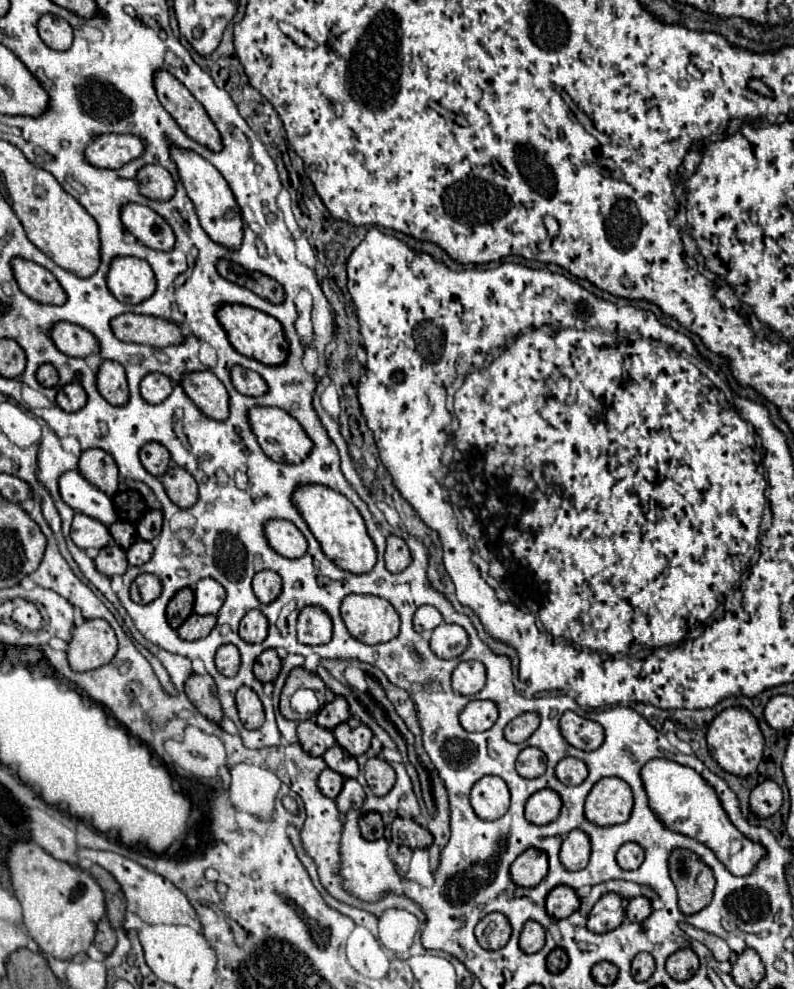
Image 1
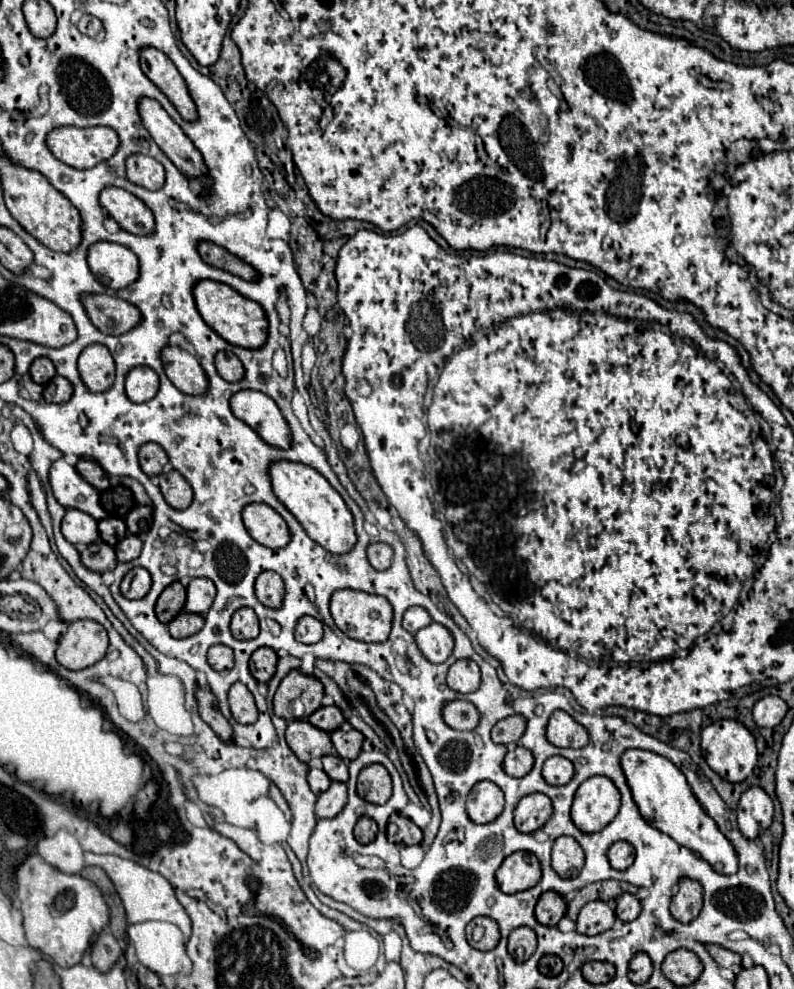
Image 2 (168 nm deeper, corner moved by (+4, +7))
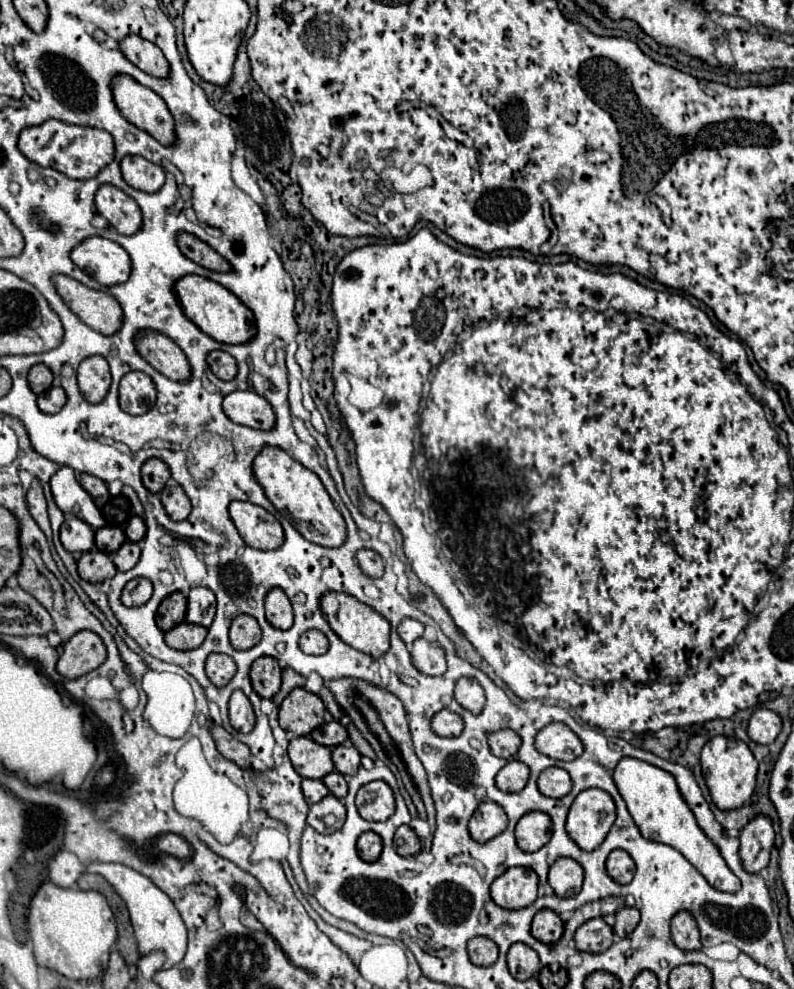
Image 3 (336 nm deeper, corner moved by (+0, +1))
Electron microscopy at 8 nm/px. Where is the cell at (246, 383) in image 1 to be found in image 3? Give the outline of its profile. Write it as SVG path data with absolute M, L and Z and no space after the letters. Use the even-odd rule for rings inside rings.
M212 351L208 355L208 365L210 365L212 373L222 381L230 381L230 379L234 379L234 375L238 375L236 359L232 355L228 355L226 351Z

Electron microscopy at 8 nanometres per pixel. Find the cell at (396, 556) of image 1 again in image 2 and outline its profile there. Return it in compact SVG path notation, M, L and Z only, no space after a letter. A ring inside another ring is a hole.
M370 543L368 549L366 549L366 557L370 561L370 565L378 571L384 571L390 567L390 561L392 561L392 547L386 545L386 543Z

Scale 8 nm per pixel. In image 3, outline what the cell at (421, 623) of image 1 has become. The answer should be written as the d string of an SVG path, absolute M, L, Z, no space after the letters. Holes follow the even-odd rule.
M404 619L404 621L400 623L400 627L398 627L398 635L400 635L400 639L402 639L406 645L412 645L414 639L422 637L424 629L426 629L424 623L420 623L420 621L416 621L416 619Z

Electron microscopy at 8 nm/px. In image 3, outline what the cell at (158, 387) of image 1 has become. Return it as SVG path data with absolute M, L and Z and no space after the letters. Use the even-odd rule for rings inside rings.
M130 371L120 381L120 407L130 415L142 415L154 407L154 381L142 371Z

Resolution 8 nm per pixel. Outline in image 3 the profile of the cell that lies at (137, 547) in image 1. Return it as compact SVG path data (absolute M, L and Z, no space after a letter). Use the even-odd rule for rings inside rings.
M126 541L114 555L112 555L112 561L114 565L118 567L118 571L128 571L132 569L140 559L140 547L138 543L132 543L132 541Z

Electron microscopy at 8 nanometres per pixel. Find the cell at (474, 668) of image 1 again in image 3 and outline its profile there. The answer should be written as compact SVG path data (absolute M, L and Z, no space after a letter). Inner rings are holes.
M470 677L458 679L454 697L462 707L466 707L472 713L480 713L484 707L484 691L476 679L470 679Z

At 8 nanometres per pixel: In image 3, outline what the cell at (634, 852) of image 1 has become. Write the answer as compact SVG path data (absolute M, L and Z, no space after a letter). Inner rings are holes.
M616 849L608 855L608 861L606 861L606 869L610 873L610 877L616 881L616 883L630 883L632 877L634 877L634 871L636 871L636 865L634 865L634 859L624 851L624 849Z

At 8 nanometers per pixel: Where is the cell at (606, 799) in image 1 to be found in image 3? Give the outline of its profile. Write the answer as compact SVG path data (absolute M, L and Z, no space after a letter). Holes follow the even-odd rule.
M586 789L582 791L568 813L566 831L578 843L580 849L592 851L596 849L616 819L614 799L602 789Z

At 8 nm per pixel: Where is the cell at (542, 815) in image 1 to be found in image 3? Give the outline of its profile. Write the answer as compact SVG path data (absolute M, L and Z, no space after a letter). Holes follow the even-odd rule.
M530 811L522 815L522 819L516 825L516 843L522 851L538 851L542 845L550 841L550 835L550 815L542 811Z

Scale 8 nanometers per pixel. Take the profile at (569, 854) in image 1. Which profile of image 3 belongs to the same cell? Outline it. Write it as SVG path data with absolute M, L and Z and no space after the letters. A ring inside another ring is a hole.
M570 857L556 859L548 873L548 883L558 897L572 897L582 889L584 871L582 865Z

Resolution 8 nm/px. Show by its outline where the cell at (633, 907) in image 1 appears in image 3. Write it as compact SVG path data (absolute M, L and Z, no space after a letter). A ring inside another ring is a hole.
M622 907L616 913L616 925L614 925L614 933L620 937L626 937L630 931L634 931L634 927L640 921L640 911L636 907Z

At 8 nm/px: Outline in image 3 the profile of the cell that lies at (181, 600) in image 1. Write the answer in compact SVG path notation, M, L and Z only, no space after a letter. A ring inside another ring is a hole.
M176 591L160 603L156 623L162 631L170 631L172 627L182 623L184 619L186 619L186 597L180 591Z

